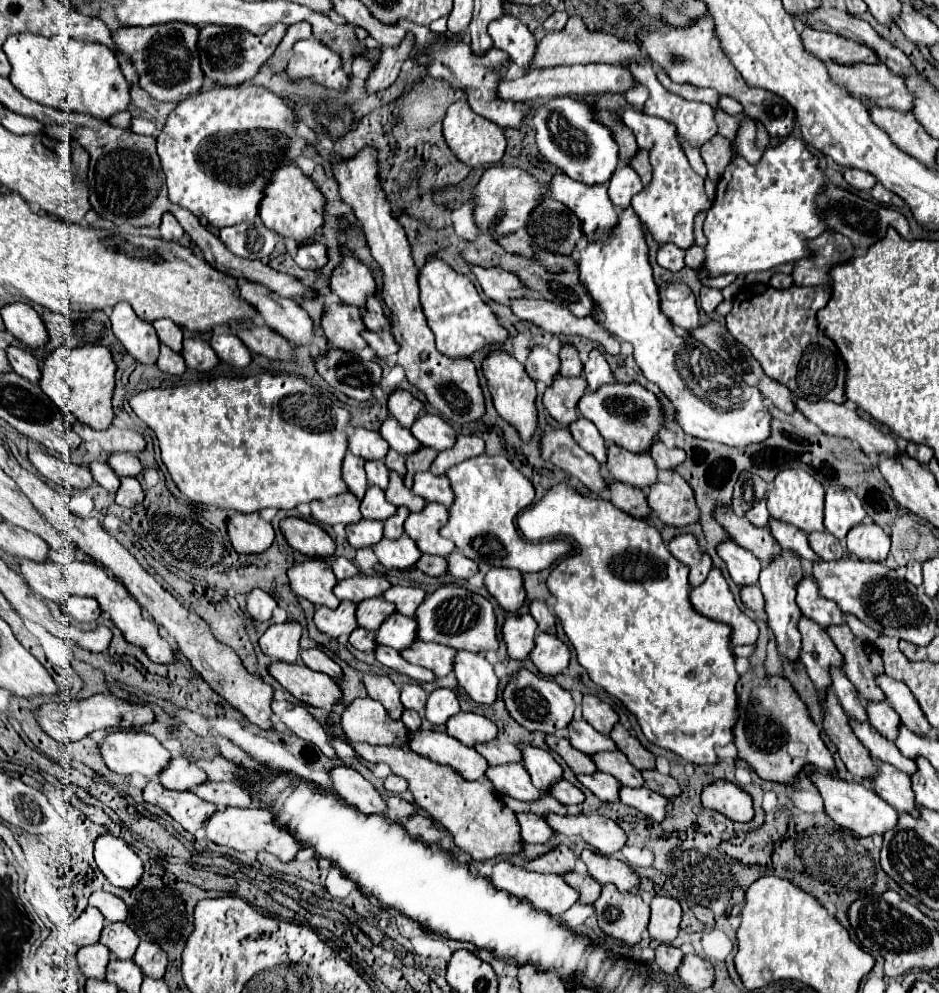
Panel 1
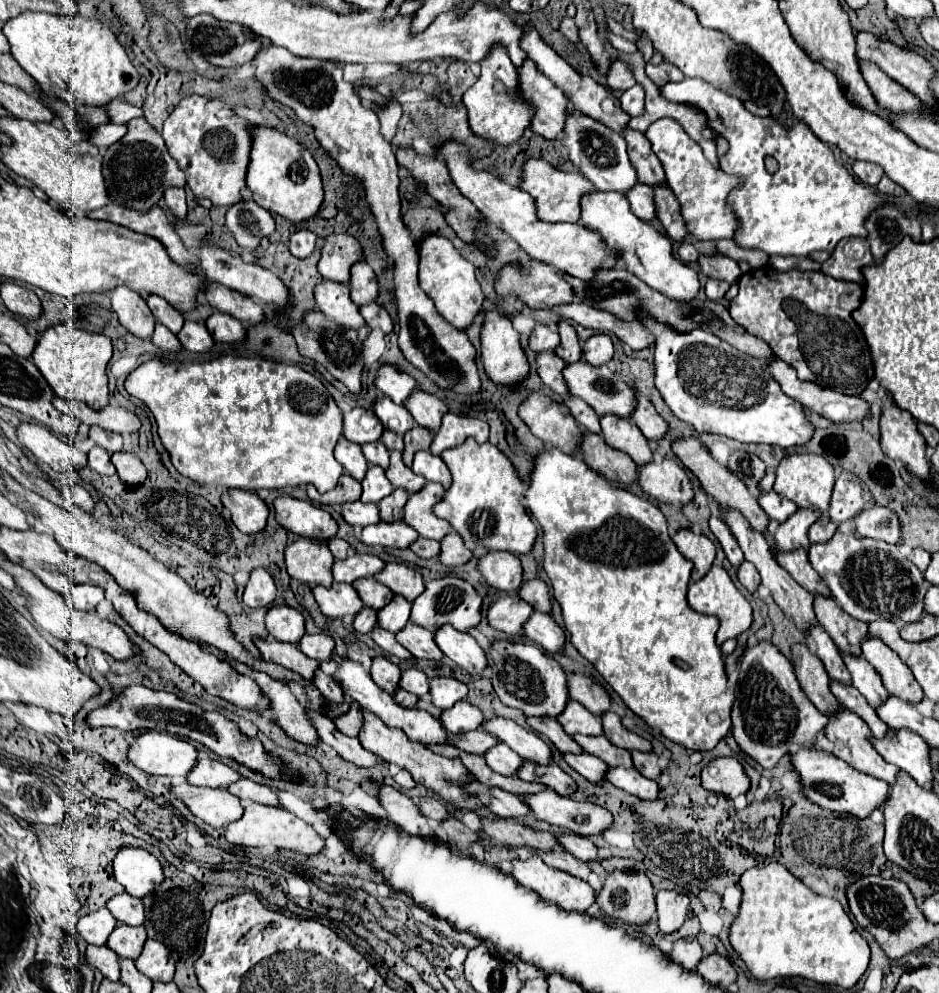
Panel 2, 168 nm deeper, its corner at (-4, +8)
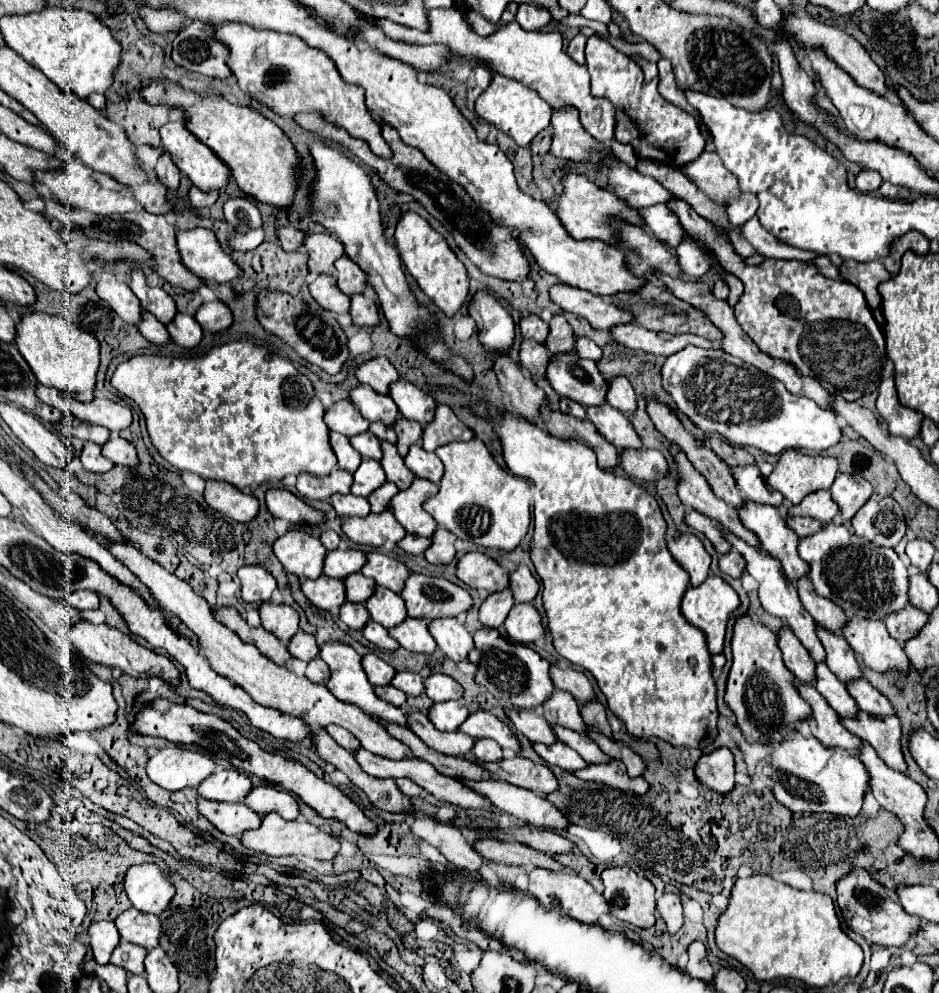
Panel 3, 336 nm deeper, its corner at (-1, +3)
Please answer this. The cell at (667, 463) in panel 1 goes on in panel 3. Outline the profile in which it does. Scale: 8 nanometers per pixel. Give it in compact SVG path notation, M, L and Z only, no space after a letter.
M618 376L614 382L610 382L608 404L614 406L616 410L620 410L622 414L626 414L628 418L638 410L636 392L634 392L632 384L624 376Z

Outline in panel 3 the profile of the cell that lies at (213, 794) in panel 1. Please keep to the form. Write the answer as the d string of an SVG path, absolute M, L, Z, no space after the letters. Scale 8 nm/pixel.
M260 786L260 788L252 788L246 798L244 804L248 808L252 808L256 814L268 814L268 812L278 812L284 820L296 820L298 816L298 804L294 800L292 794L288 794L286 790L278 790L276 786Z

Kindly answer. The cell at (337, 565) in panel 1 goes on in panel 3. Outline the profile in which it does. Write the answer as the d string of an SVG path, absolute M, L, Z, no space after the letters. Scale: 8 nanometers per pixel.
M332 530L324 532L324 534L320 536L320 540L322 540L322 544L324 544L324 548L326 548L328 552L336 550L336 548L338 548L338 544L340 544L340 536L338 536L336 532L332 532Z

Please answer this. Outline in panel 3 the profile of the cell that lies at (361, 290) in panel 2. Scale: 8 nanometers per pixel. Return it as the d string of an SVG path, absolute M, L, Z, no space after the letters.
M342 256L340 260L336 260L336 278L338 278L338 286L346 296L354 296L354 294L362 294L366 290L366 272L352 262L348 256Z

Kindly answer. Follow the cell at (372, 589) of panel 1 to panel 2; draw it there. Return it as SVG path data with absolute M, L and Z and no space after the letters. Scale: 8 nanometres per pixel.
M355 553L355 555L349 555L347 559L337 559L331 571L333 571L335 581L353 583L355 579L361 579L361 577L373 577L383 567L385 563L377 555Z

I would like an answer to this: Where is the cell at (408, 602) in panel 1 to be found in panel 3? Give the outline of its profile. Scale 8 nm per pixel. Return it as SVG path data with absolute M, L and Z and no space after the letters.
M370 552L366 556L368 556L368 564L362 568L362 574L374 578L376 584L400 594L404 590L406 578L410 576L408 568L402 562L378 552Z

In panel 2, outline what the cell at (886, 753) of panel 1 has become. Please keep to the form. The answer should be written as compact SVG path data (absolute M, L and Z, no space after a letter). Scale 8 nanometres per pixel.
M831 679L831 693L837 697L837 701L839 701L843 707L847 707L847 709L851 709L853 713L857 713L857 715L871 727L871 733L873 733L875 737L883 737L883 735L889 731L887 723L883 723L883 721L877 717L875 709L867 703L867 699L863 699L863 695L859 695L859 691L855 691L855 687L843 685L843 683Z

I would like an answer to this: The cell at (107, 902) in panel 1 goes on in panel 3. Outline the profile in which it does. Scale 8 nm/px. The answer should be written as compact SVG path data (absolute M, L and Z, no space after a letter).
M128 908L114 920L114 924L124 942L140 944L146 950L152 950L154 946L158 946L158 938L160 938L158 916L138 912L136 908Z

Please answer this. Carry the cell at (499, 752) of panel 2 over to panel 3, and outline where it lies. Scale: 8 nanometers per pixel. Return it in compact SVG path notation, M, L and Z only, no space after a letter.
M488 738L476 740L472 752L480 762L500 762L504 758L502 748L494 740L488 740Z

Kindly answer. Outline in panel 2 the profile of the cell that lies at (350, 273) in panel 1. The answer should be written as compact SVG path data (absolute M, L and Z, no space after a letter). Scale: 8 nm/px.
M327 235L317 269L325 279L349 283L349 269L355 261L361 261L361 259L363 259L363 249L355 237Z

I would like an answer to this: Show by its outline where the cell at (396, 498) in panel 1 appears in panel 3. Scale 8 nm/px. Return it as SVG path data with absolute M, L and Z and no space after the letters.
M382 444L382 452L384 452L384 458L382 458L382 468L386 472L386 480L388 482L394 482L398 486L398 490L406 490L412 486L414 482L414 474L406 468L404 460L400 458L400 454L396 452L396 446L392 444Z

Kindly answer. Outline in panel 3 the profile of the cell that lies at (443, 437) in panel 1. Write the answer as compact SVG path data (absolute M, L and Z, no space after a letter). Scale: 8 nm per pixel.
M398 380L390 388L390 398L396 402L396 406L404 418L420 422L422 426L426 426L434 420L434 412L438 406L436 400L430 394L424 394L414 384Z

